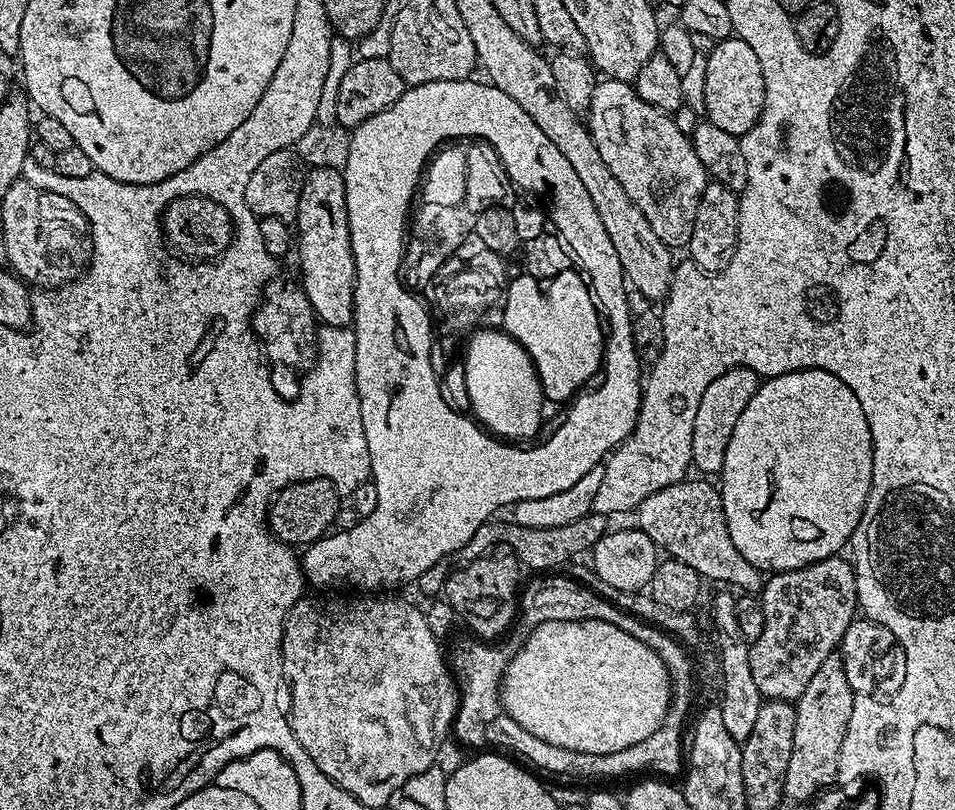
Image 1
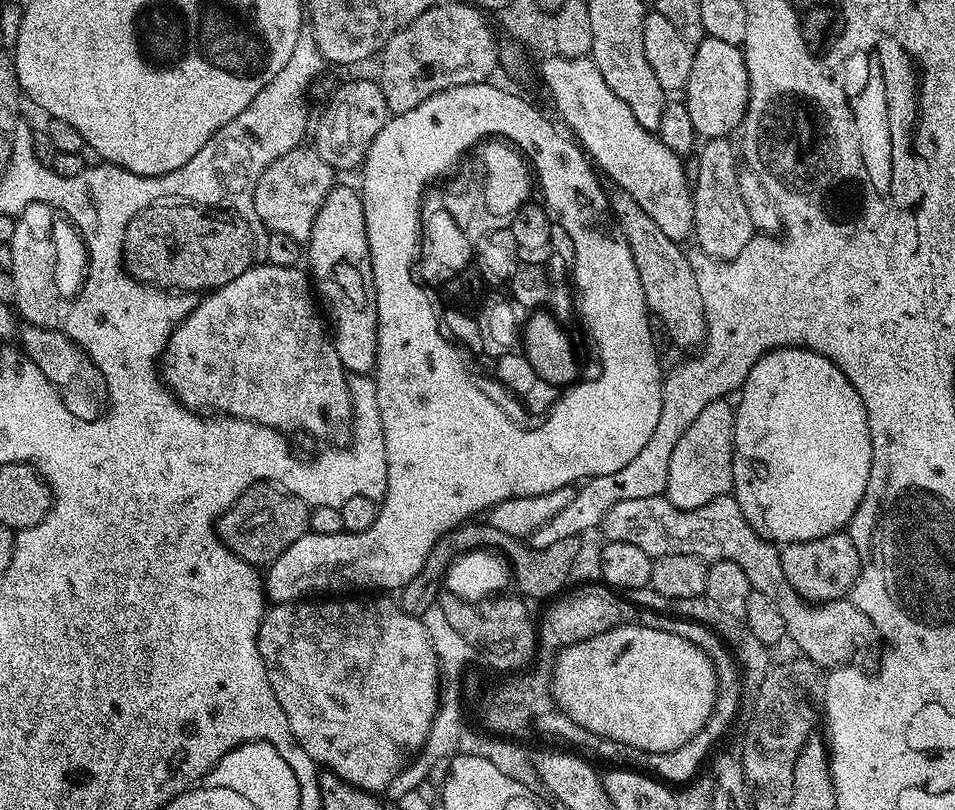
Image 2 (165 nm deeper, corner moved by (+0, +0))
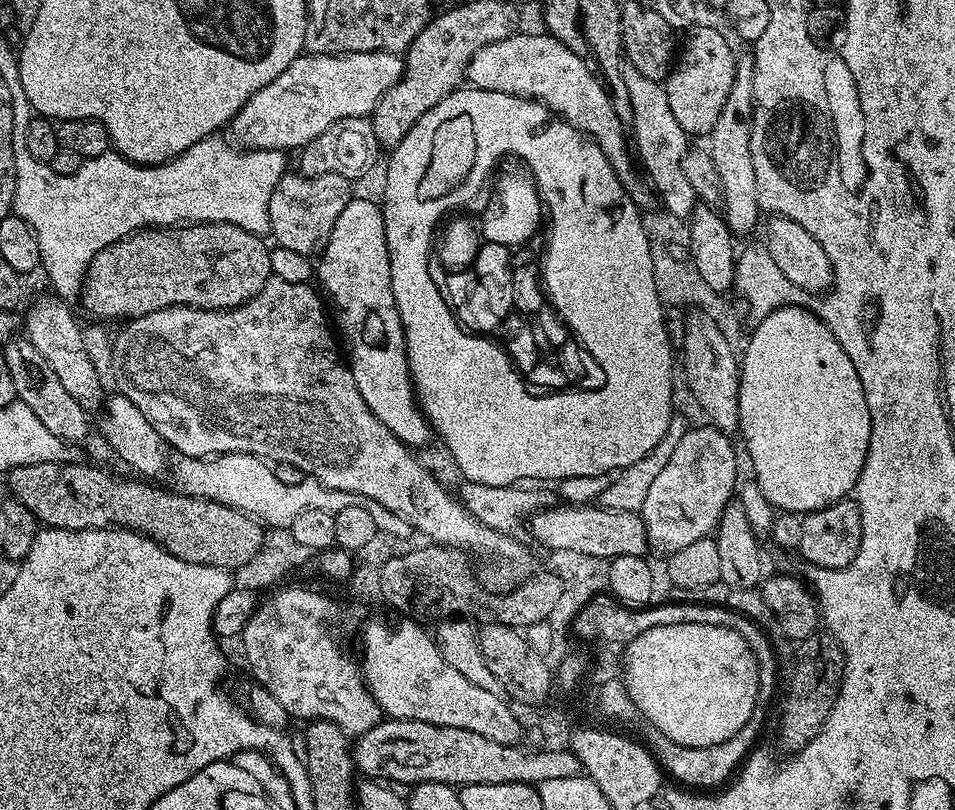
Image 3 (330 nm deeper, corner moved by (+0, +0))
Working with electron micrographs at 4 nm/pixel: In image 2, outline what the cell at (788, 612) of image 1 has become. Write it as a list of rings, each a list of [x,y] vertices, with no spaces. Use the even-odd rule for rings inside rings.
[[[844,530],[806,542],[785,544],[780,548],[780,561],[782,574],[786,574],[790,586],[809,602],[845,599],[860,577],[860,555],[851,535]]]

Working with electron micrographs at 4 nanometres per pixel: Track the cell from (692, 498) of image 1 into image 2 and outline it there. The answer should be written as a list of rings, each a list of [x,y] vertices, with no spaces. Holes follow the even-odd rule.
[[[729,494],[726,496],[719,496],[714,498],[714,502],[706,502],[706,506],[698,506],[694,510],[682,510],[678,506],[674,506],[668,501],[667,495],[655,496],[654,498],[630,498],[627,502],[618,502],[618,506],[610,506],[608,513],[604,515],[604,522],[602,525],[602,533],[604,532],[603,539],[605,541],[617,540],[618,542],[630,542],[630,546],[638,546],[638,550],[646,550],[646,554],[653,558],[657,556],[665,556],[666,554],[690,554],[691,556],[697,556],[699,560],[705,562],[713,562],[715,560],[728,559],[730,562],[736,562],[738,566],[746,572],[746,576],[749,579],[749,586],[751,591],[761,592],[766,594],[766,598],[770,598],[770,602],[774,602],[774,606],[778,606],[778,614],[782,614],[782,620],[784,622],[784,631],[787,639],[793,640],[798,647],[801,648],[803,655],[809,660],[813,660],[817,666],[822,670],[831,670],[838,668],[849,663],[848,660],[856,651],[860,648],[860,643],[867,638],[868,635],[873,635],[874,625],[870,622],[870,618],[866,614],[862,614],[862,610],[858,610],[858,606],[852,603],[851,599],[845,598],[842,600],[825,600],[823,602],[812,603],[802,599],[794,590],[794,586],[790,586],[790,582],[786,578],[786,574],[782,574],[782,562],[780,561],[780,548],[777,547],[773,541],[763,540],[759,534],[755,532],[750,526],[750,522],[746,522],[746,518],[742,514],[742,510],[738,506],[735,495]]]

